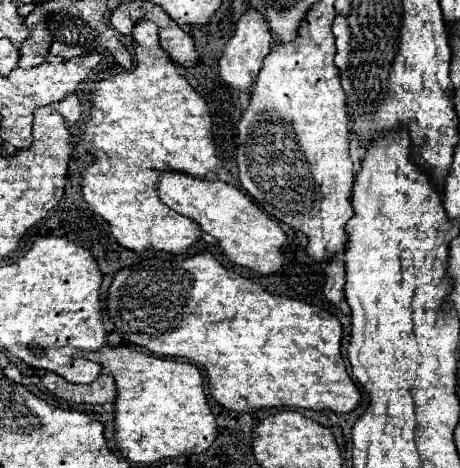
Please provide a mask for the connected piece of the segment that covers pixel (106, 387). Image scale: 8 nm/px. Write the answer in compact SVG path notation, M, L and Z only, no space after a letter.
M46 372L42 384L54 392L58 398L76 402L76 404L114 404L116 386L110 374L98 376L92 384L72 384L54 372Z

